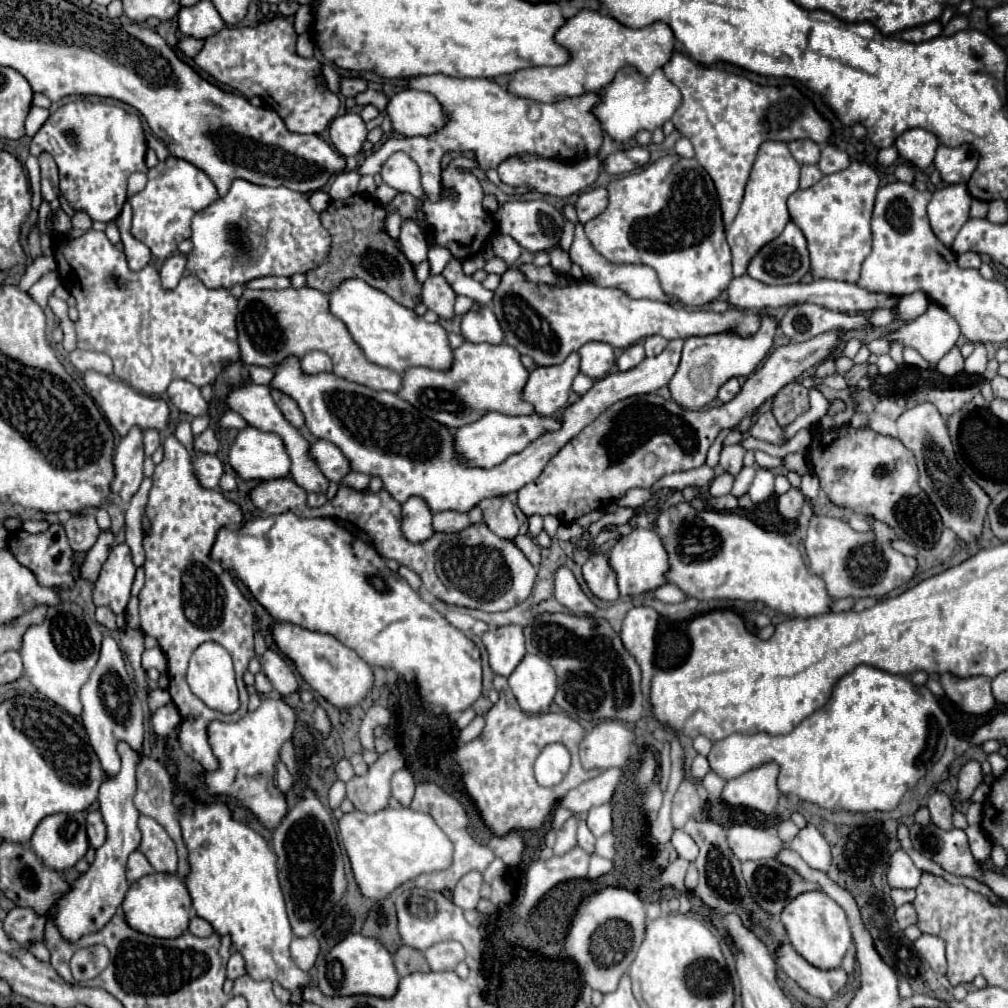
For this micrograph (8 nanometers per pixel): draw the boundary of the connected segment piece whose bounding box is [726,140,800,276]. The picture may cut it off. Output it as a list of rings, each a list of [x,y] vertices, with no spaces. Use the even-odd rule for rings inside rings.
[[[766,140],[760,146],[754,168],[750,172],[750,180],[746,184],[740,212],[730,224],[730,232],[726,230],[728,244],[732,250],[734,276],[746,274],[746,264],[750,262],[750,256],[754,256],[754,252],[758,252],[762,244],[774,240],[774,236],[778,236],[778,232],[782,232],[782,228],[788,224],[790,214],[786,208],[786,200],[792,192],[798,190],[798,176],[800,176],[800,164],[792,158],[786,142]]]

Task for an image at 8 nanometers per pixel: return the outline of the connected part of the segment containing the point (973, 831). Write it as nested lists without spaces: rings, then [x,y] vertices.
[[[968,826],[966,834],[968,834],[968,840],[970,840],[970,848],[972,848],[974,858],[984,864],[986,858],[990,856],[990,846],[992,846],[988,836],[982,832],[980,826]]]

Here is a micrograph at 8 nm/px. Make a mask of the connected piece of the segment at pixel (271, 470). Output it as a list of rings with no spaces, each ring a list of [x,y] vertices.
[[[248,426],[230,446],[230,466],[244,480],[272,480],[290,472],[290,456],[278,434]]]

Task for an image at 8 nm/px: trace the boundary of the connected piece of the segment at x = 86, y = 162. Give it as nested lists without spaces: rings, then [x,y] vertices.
[[[78,100],[60,106],[30,144],[30,154],[48,152],[60,172],[60,192],[74,212],[86,212],[92,220],[112,222],[126,202],[128,176],[146,172],[146,138],[138,114],[104,102]]]

